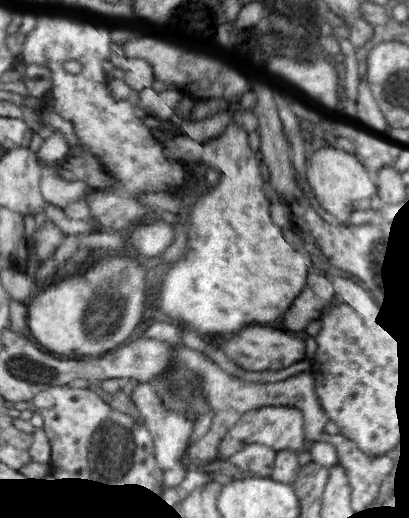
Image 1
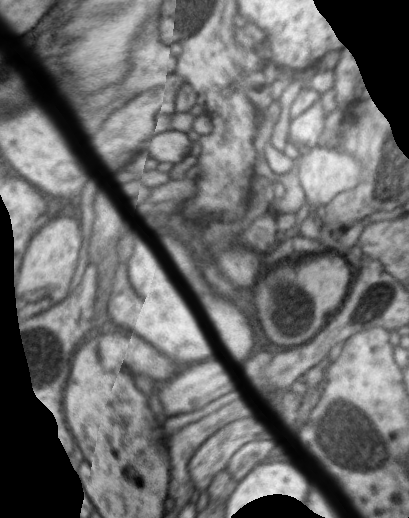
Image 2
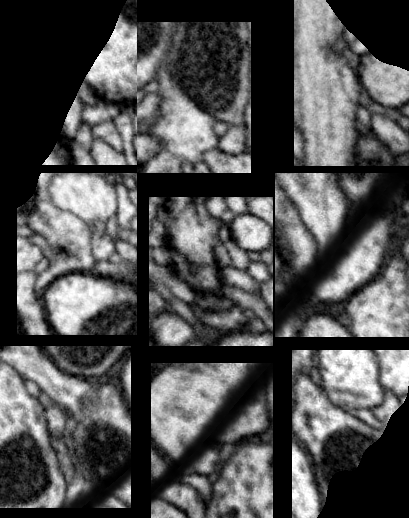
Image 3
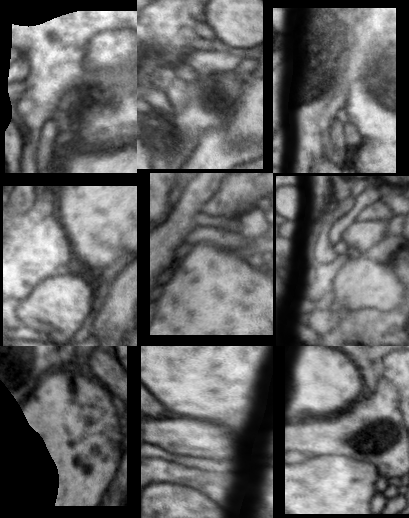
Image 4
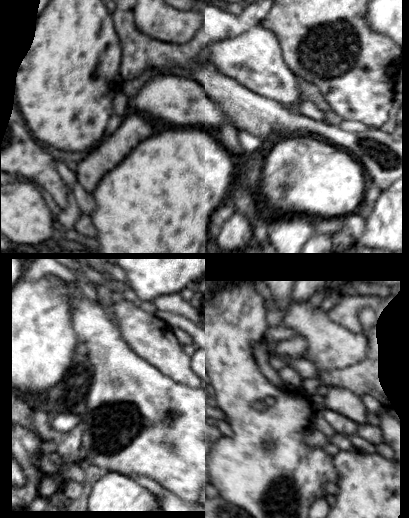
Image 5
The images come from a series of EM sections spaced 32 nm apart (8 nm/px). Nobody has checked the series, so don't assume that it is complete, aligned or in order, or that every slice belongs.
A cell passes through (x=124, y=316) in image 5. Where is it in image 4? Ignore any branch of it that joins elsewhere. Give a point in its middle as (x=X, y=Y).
(x=238, y=192)

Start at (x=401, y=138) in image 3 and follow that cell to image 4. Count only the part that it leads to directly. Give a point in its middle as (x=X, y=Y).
(x=207, y=61)

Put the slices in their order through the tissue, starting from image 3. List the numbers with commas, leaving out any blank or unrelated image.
3, 4, 2, 1, 5

